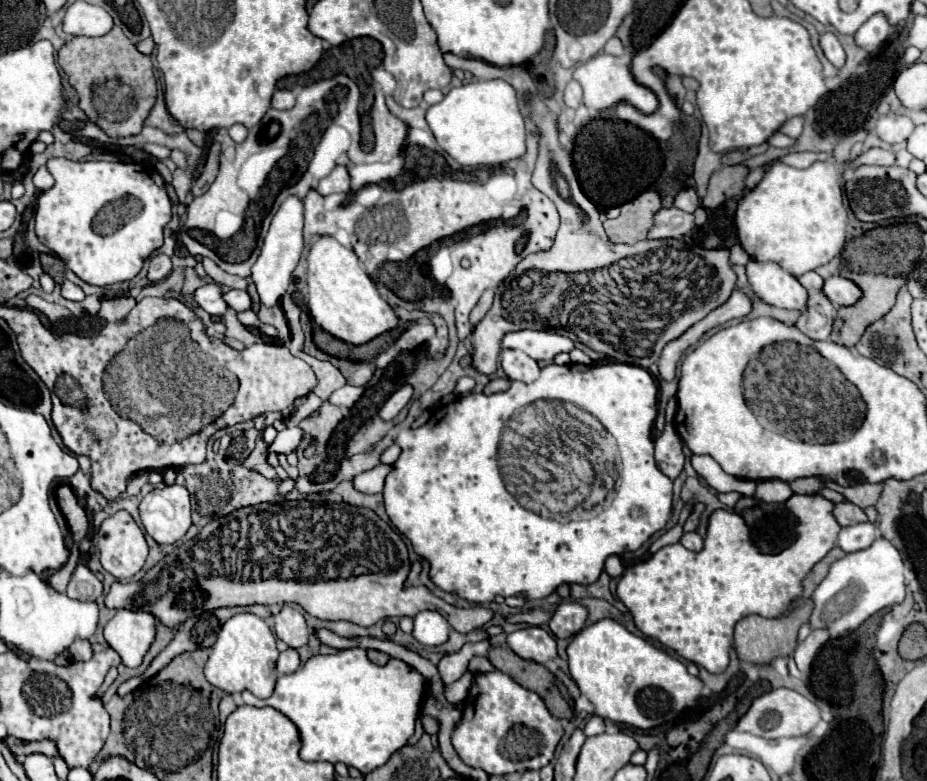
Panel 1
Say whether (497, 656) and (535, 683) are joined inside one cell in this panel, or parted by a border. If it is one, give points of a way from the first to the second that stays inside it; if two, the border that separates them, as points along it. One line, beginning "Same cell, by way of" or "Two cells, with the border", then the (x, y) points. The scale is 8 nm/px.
Same cell, by way of (516, 670)

